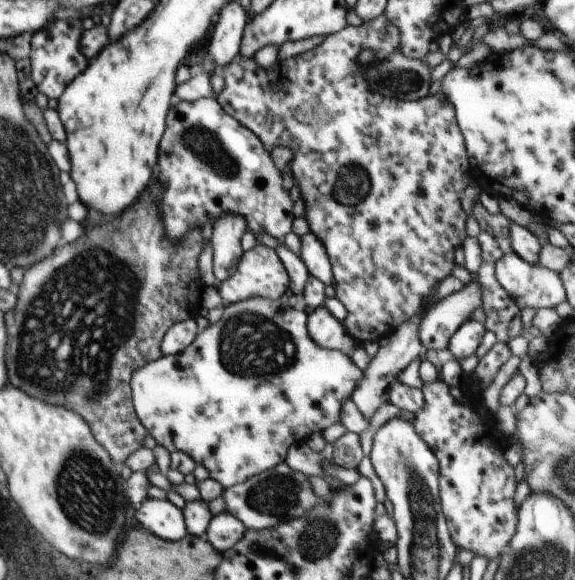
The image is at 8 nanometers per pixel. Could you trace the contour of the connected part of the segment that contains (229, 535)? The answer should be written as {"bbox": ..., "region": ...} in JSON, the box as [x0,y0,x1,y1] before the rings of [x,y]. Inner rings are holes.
{"bbox":[204,511,247,553],"region":[[[223,511],[211,519],[204,537],[215,550],[222,553],[231,550],[243,538],[247,530],[245,524],[237,516],[233,516],[229,511]]]}

